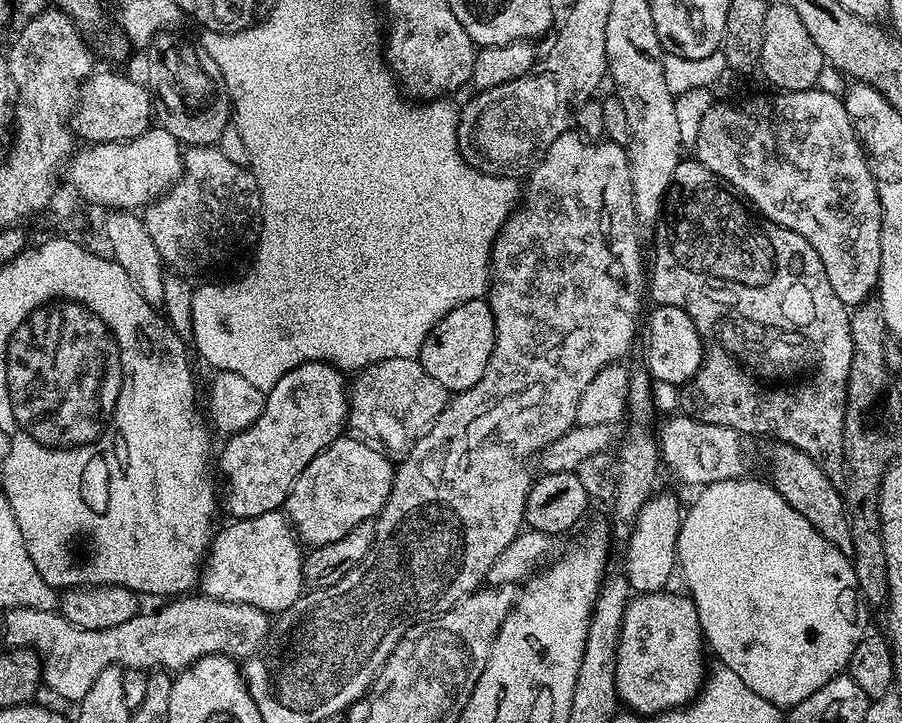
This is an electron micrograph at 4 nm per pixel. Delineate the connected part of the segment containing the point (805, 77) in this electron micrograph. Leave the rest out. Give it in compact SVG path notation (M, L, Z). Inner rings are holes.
M786 2L768 4L765 20L765 34L762 36L762 54L759 71L773 84L773 89L782 92L801 92L819 85L820 75L826 67L822 50L810 38L802 18Z

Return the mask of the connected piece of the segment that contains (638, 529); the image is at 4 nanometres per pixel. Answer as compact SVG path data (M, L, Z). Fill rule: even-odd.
M653 494L636 516L636 523L626 541L624 568L628 571L626 584L633 593L658 592L669 587L668 579L678 568L676 547L682 519L682 504L672 496Z

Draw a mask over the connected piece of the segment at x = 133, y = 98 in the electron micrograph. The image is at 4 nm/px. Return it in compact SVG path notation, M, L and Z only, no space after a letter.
M116 72L93 75L84 81L70 112L70 127L77 137L88 144L105 144L119 140L137 140L153 127L152 100L154 96L140 84Z

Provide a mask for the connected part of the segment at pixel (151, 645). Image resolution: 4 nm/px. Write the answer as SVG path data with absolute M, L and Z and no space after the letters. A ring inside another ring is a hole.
M184 594L179 598L173 599L171 602L165 603L165 606L161 612L156 612L152 617L147 620L143 614L137 614L132 617L131 620L122 622L122 626L114 626L113 628L107 628L99 632L98 630L86 630L85 628L79 628L74 626L66 617L60 615L59 611L53 610L47 612L46 610L34 610L33 608L9 608L3 613L4 616L4 640L9 649L18 648L33 648L38 652L42 661L42 680L45 685L49 684L58 695L64 700L72 700L72 702L78 702L86 694L86 690L90 690L90 686L94 684L94 678L98 678L98 674L102 674L102 670L113 666L119 666L121 669L143 669L143 670L163 670L169 674L179 674L188 668L194 661L200 660L203 656L219 656L221 654L231 655L236 658L240 656L248 656L260 643L263 645L270 636L270 616L269 613L263 612L260 608L255 608L249 604L235 604L234 602L222 602L221 600L215 600L209 596L203 594Z

